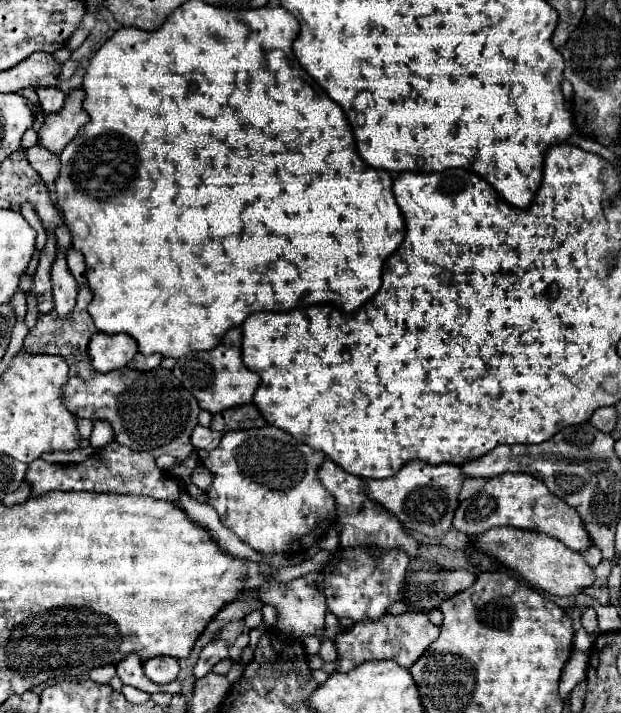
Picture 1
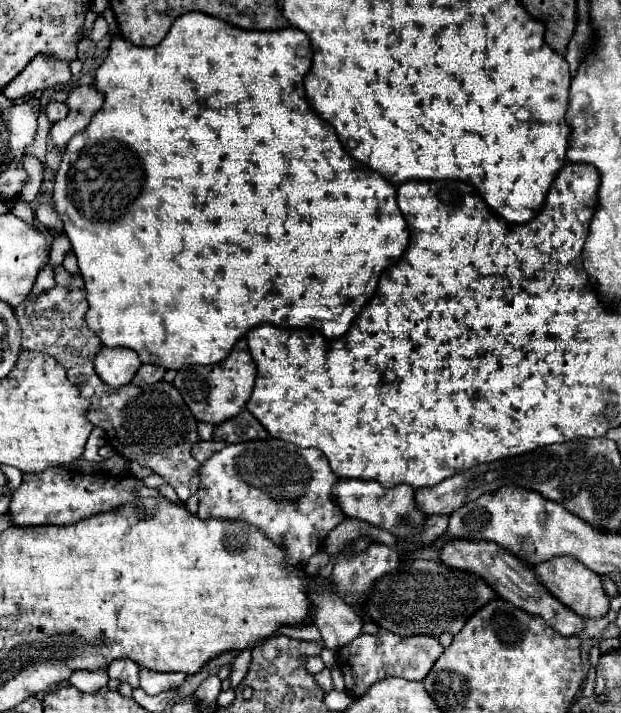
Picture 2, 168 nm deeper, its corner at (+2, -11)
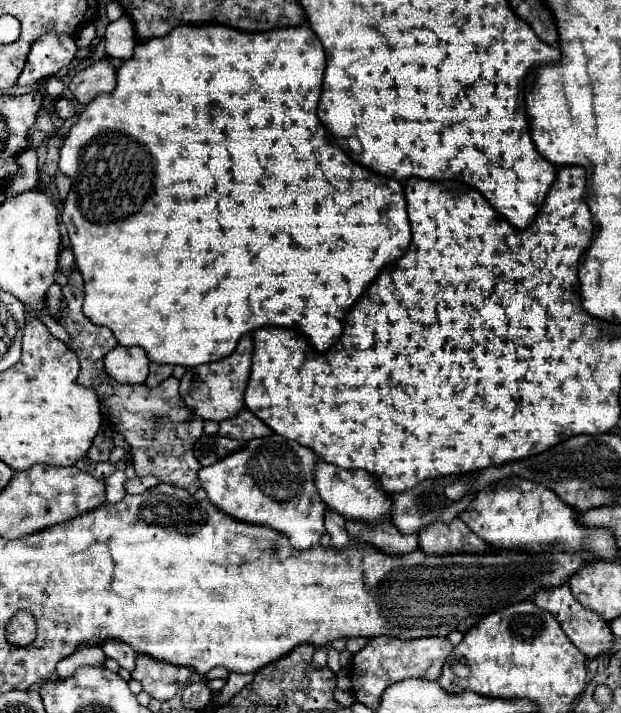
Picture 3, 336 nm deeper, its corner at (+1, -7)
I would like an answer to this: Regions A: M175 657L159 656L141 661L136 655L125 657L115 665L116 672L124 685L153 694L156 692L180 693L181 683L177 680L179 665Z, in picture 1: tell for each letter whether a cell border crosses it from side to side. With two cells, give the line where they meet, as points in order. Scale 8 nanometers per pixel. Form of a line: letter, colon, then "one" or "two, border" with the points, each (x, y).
A: two, border (143, 662), (141, 664), (143, 673), (153, 682), (164, 684), (171, 680), (176, 680)

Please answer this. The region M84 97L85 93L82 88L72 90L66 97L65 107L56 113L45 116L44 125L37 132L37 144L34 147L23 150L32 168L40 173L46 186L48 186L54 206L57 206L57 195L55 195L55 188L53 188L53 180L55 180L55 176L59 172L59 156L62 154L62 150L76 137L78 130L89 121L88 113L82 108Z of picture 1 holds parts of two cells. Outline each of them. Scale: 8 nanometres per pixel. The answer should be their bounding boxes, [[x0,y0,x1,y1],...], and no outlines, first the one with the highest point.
[[37,88,89,156],[23,144,59,206]]

